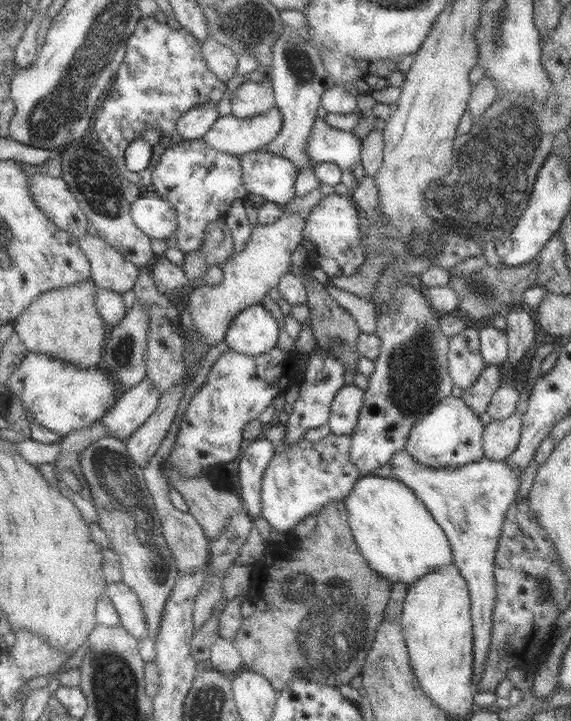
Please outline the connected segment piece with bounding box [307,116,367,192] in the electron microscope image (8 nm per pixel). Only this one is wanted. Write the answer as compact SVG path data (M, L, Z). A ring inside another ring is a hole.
M319 116L313 131L311 131L309 143L307 143L307 154L317 165L324 162L335 162L339 165L343 171L342 183L347 186L350 192L353 192L357 188L357 184L361 184L361 180L367 175L362 159L363 141L351 131L333 128L328 121Z

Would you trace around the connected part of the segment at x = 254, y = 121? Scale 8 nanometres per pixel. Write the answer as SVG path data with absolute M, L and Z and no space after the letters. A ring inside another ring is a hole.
M277 105L259 116L242 119L233 114L220 116L213 128L203 136L209 147L242 156L263 151L283 130L283 113Z

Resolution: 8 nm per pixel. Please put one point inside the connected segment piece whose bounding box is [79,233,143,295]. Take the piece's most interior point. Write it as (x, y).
(111, 270)

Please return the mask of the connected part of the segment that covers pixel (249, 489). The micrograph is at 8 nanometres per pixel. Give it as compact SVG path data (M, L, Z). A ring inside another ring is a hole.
M266 438L250 442L242 451L239 462L241 498L247 511L255 519L263 517L262 484L265 471L275 457L276 443Z

